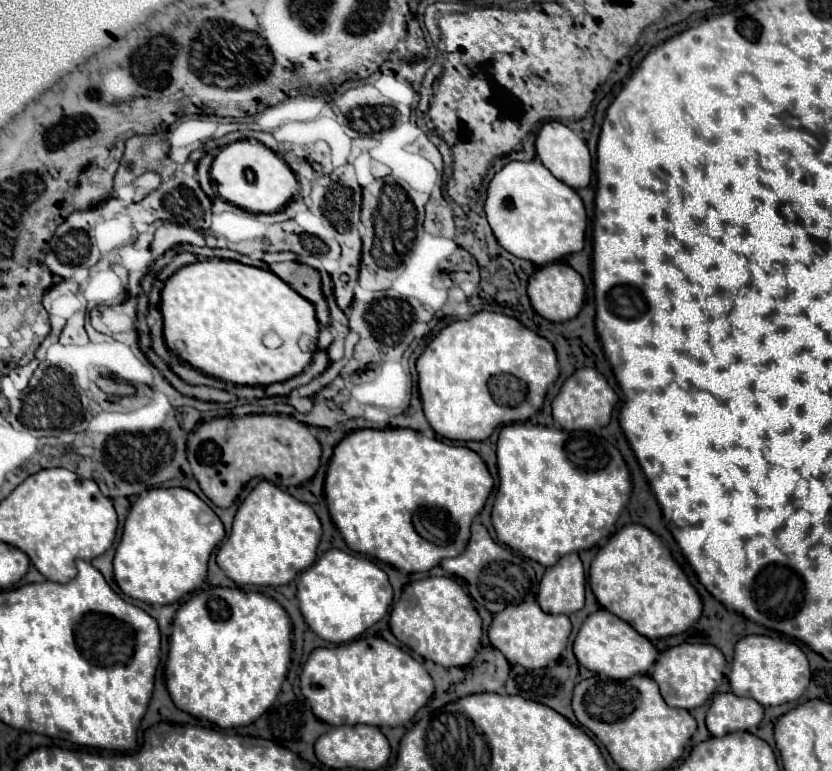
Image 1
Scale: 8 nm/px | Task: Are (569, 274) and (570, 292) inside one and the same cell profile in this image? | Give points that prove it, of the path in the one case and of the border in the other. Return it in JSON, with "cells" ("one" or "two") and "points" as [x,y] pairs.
{"cells":"one","points":[[577,287]]}

